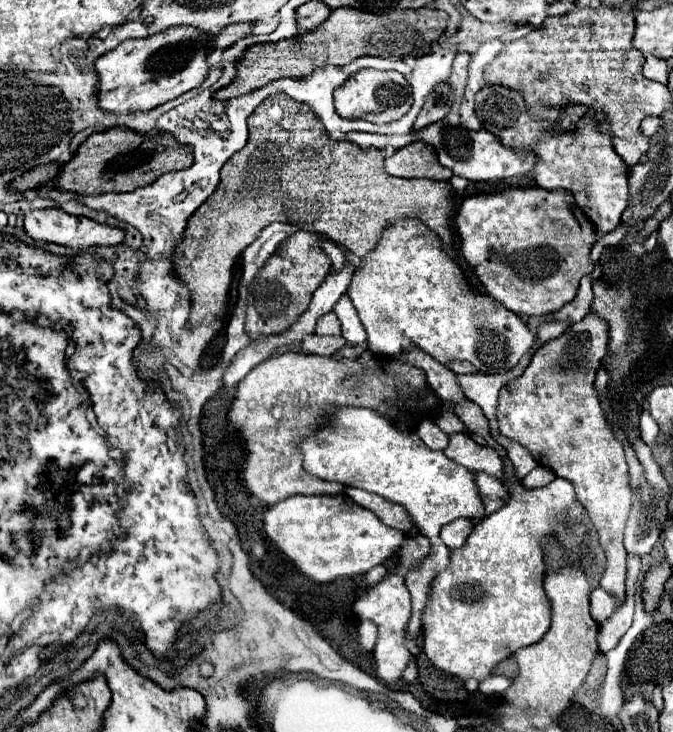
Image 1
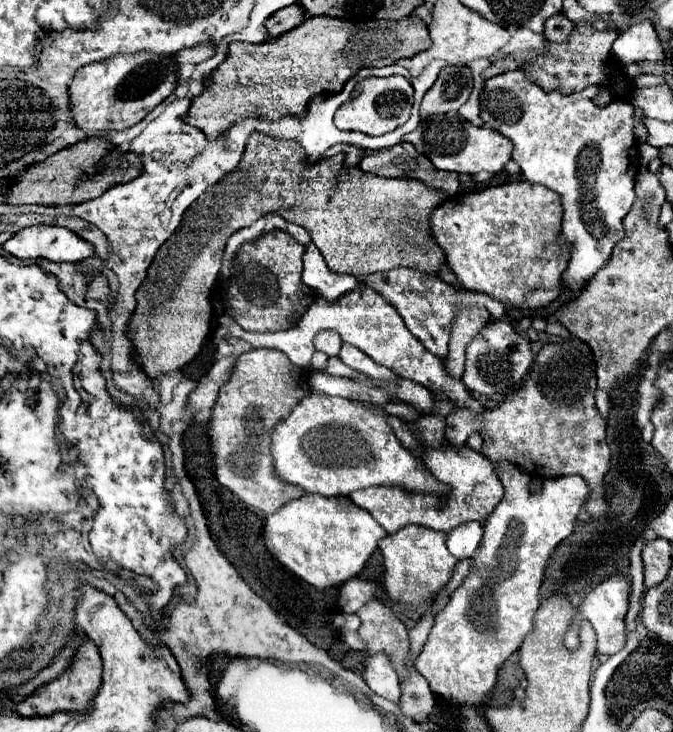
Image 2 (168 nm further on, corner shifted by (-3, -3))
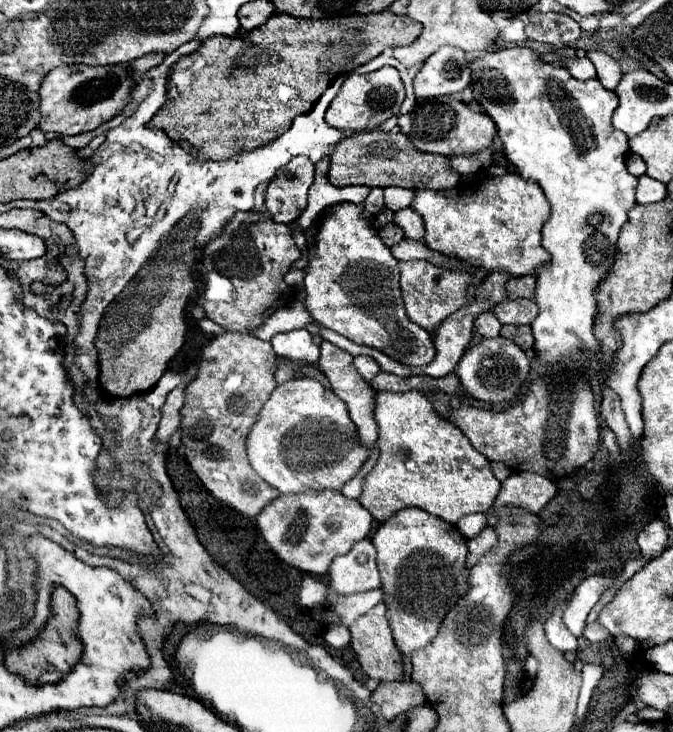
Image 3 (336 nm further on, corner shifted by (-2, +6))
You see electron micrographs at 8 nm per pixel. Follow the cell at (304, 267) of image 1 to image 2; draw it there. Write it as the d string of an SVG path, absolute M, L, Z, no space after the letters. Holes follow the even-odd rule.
M287 231L265 233L255 243L247 243L241 247L241 251L235 257L235 269L229 279L227 291L229 291L229 301L233 307L233 317L245 331L257 331L257 333L281 331L281 329L291 329L301 321L301 315L315 301L315 295L305 287L301 279L303 255L305 255L305 247L299 245Z

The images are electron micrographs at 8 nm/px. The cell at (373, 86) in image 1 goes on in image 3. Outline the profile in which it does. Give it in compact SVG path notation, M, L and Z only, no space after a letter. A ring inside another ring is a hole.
M384 66L370 74L350 74L332 104L326 110L326 122L332 128L344 132L364 132L376 130L382 122L396 116L400 112L400 104L404 102L404 86L398 76L398 70L392 66Z

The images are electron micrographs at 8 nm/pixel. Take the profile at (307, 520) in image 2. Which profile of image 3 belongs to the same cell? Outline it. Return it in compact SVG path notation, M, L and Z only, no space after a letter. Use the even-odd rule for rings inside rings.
M336 490L278 496L256 516L262 538L274 554L286 564L314 576L326 574L336 556L346 554L354 542L366 538L372 520L372 514L358 500L350 500Z

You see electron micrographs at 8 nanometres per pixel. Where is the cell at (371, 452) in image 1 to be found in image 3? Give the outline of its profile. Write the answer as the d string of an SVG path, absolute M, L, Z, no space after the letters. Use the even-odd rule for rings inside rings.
M296 376L274 388L246 438L252 470L280 494L340 490L358 474L370 450L360 446L346 404L314 378Z

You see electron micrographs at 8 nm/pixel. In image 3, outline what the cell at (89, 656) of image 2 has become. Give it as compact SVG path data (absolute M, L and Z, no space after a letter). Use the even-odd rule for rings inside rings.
M52 586L52 602L50 602L50 618L44 624L42 632L22 648L12 648L6 652L6 666L10 672L28 678L32 684L54 684L60 678L64 678L70 668L80 660L82 646L76 638L76 622L78 622L78 610L76 610L76 598L64 590L62 586Z

